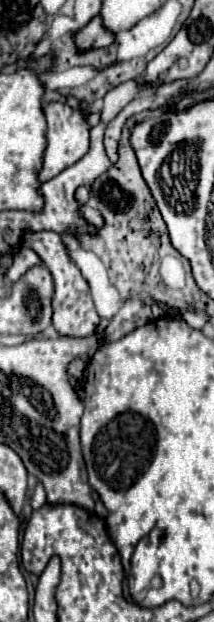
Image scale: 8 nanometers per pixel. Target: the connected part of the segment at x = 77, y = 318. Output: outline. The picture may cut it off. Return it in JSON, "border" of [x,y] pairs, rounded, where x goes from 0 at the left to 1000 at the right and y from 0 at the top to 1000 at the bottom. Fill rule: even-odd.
{"border":[[[192,373],[192,376],[117,376],[107,395],[164,402],[182,415],[210,421],[210,428],[238,434],[257,450],[257,473],[248,473],[248,524],[276,537],[304,540],[416,540],[444,534],[463,521],[463,505],[425,482],[425,466],[407,450],[388,447],[379,434],[350,428],[350,421],[322,412],[313,395],[294,392],[276,376],[248,373]]]}

